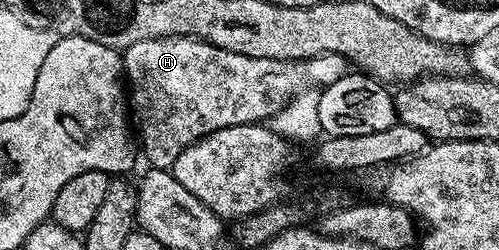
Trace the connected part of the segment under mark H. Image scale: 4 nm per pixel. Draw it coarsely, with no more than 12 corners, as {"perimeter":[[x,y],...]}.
{"perimeter":[[202,38],[123,51],[155,170],[344,78],[338,54],[248,58]]}

